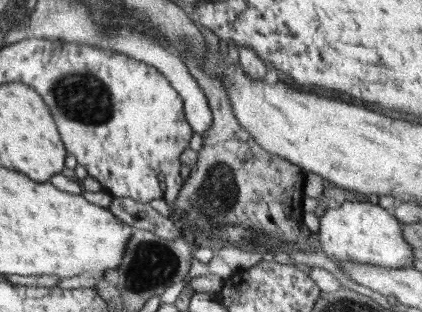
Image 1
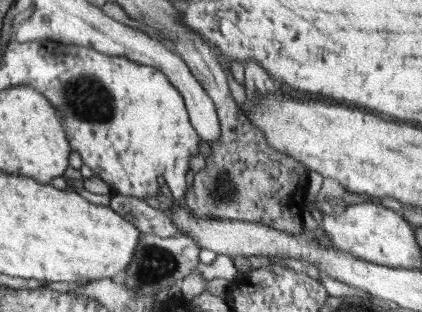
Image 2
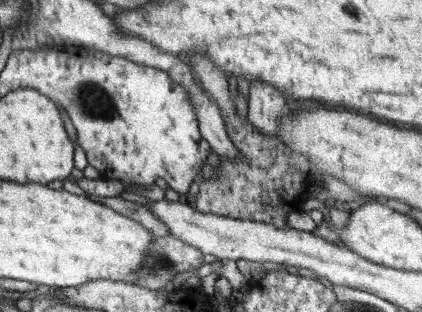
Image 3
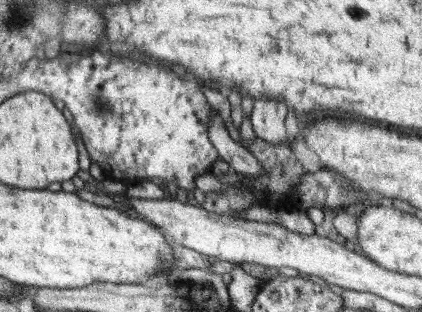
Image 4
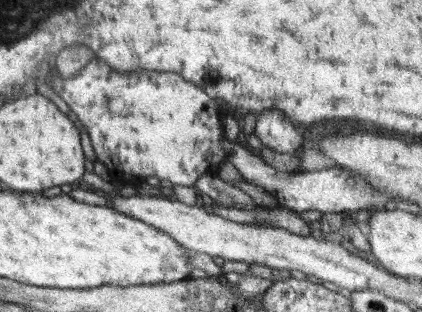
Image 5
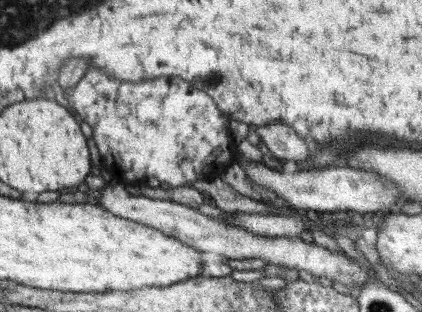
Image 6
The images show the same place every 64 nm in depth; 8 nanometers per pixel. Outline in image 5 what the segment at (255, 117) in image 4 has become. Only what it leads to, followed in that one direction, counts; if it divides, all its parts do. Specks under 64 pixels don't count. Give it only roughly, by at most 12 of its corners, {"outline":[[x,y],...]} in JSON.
{"outline":[[281,110],[257,114],[253,134],[265,148],[295,154],[303,138]]}

